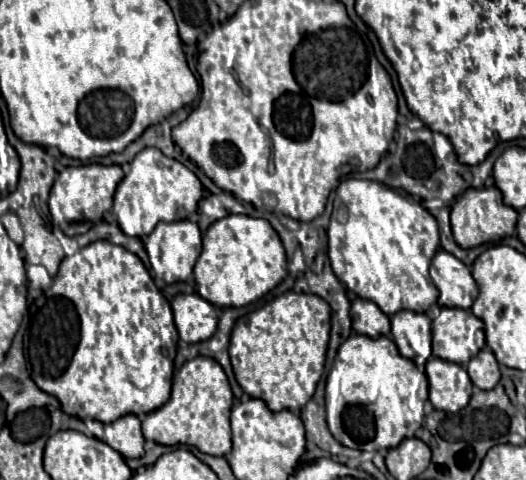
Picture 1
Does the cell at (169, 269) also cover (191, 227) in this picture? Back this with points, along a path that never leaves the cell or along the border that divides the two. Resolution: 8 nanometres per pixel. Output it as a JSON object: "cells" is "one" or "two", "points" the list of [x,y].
{"cells":"one","points":[[177,230]]}

